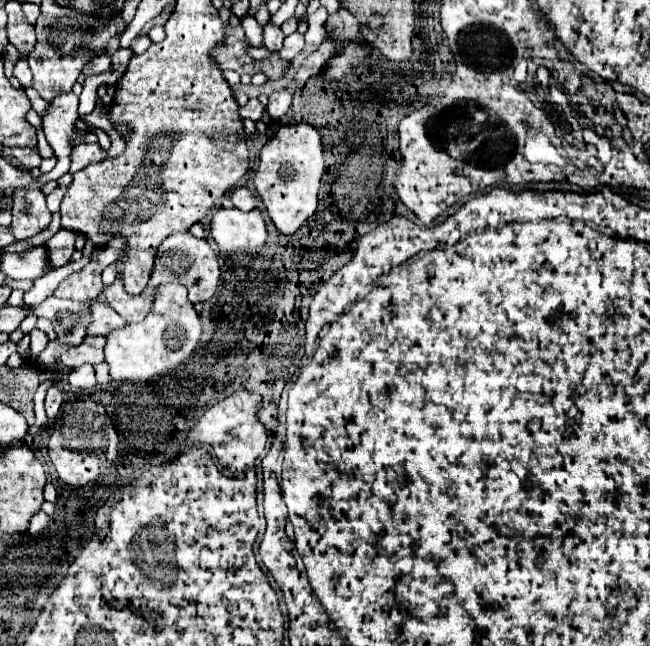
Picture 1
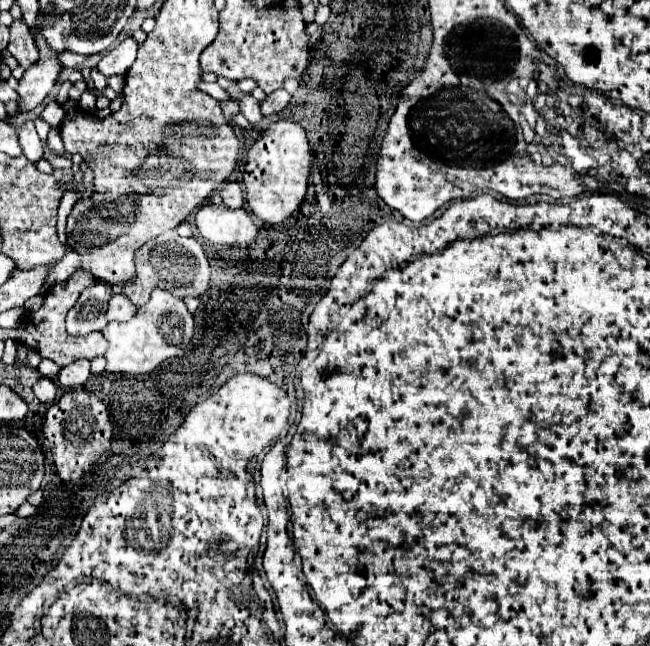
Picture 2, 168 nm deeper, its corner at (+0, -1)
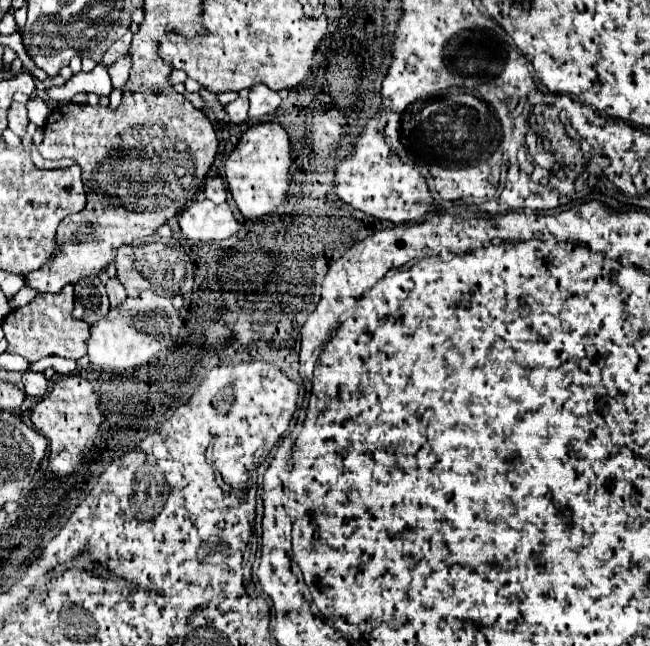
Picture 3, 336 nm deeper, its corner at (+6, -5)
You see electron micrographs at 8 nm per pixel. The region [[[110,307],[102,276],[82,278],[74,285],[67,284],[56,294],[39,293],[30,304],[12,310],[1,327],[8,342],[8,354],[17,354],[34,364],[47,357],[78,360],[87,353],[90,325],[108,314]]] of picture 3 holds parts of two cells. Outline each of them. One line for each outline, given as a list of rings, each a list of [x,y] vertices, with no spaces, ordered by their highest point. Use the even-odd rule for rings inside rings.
[[[102,276],[82,278],[75,282],[73,294],[73,317],[88,325],[99,322],[111,308]]]
[[[67,284],[56,294],[39,293],[30,304],[12,310],[1,327],[8,342],[8,354],[17,354],[34,364],[47,357],[78,360],[87,353],[86,342],[90,338],[90,325],[73,317],[73,285]]]

